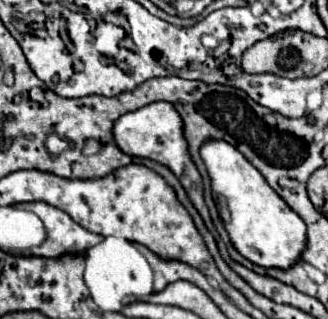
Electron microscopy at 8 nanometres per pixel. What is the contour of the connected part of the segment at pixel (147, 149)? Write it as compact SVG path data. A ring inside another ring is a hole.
M158 101L158 103L150 103L138 111L126 113L122 115L116 123L114 123L114 139L116 145L126 153L126 155L134 155L134 157L146 157L152 161L158 161L162 165L166 165L184 185L190 201L194 203L194 207L198 207L202 211L202 215L208 221L208 227L212 227L210 217L206 215L206 203L204 203L204 185L202 185L202 177L190 157L188 151L188 143L184 137L184 123L180 113L174 109L172 103L166 101Z

